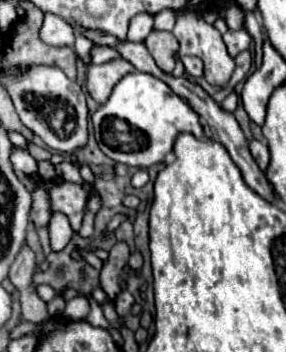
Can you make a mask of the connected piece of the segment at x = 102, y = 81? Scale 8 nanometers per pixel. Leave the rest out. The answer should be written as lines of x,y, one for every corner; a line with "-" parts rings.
114,59
110,63
102,65
90,65
86,71
86,87
90,97
96,103
106,103
114,85
128,73
134,73
134,65
128,63
126,59

